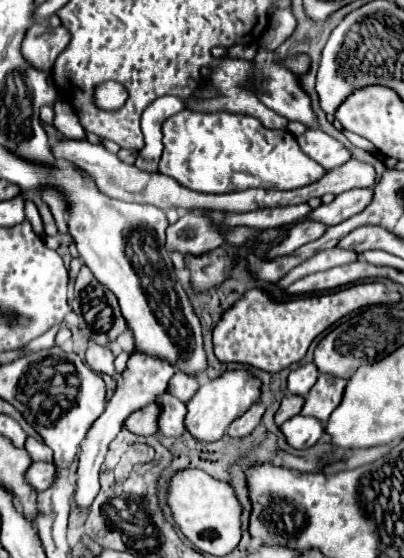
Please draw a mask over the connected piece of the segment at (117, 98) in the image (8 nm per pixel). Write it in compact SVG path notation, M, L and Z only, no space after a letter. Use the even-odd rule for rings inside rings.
M107 81L107 83L101 83L99 87L95 87L93 103L97 109L115 111L115 109L121 109L125 105L125 101L127 101L127 91L115 81Z

